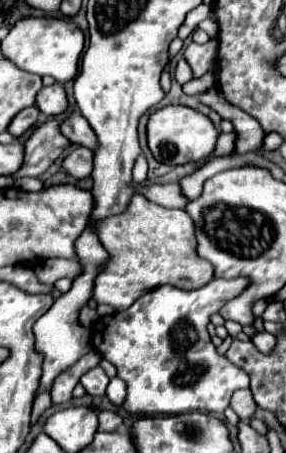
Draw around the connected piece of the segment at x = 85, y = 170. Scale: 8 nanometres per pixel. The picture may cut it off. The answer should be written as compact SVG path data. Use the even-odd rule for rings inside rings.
M76 147L62 163L64 171L76 179L86 179L92 175L92 159L94 153L86 147Z

